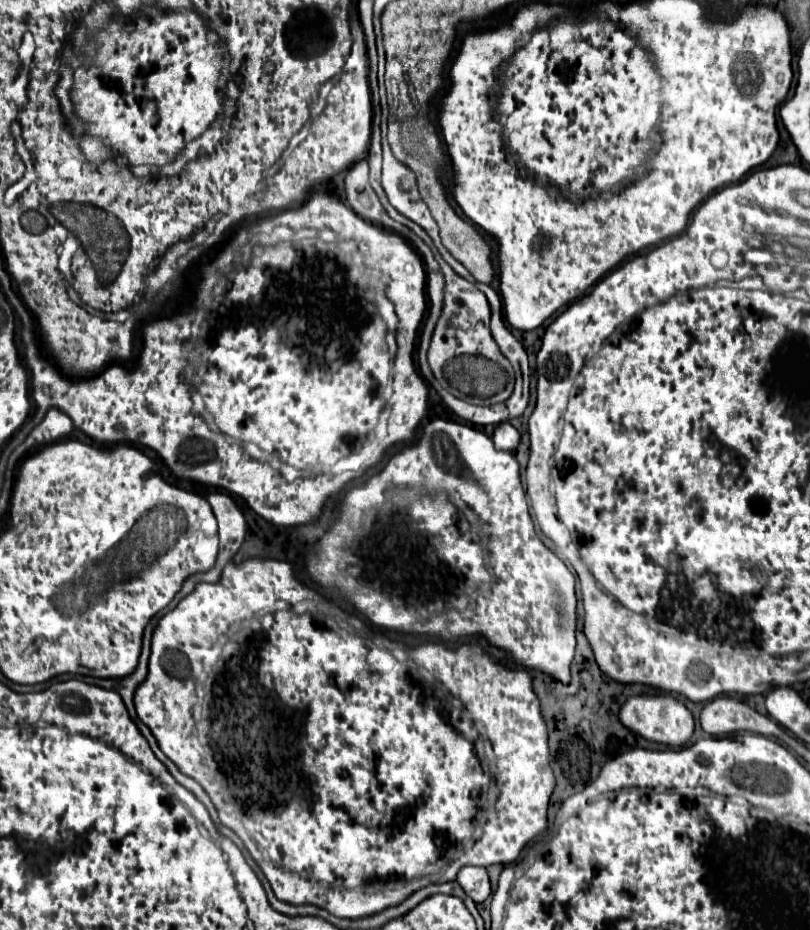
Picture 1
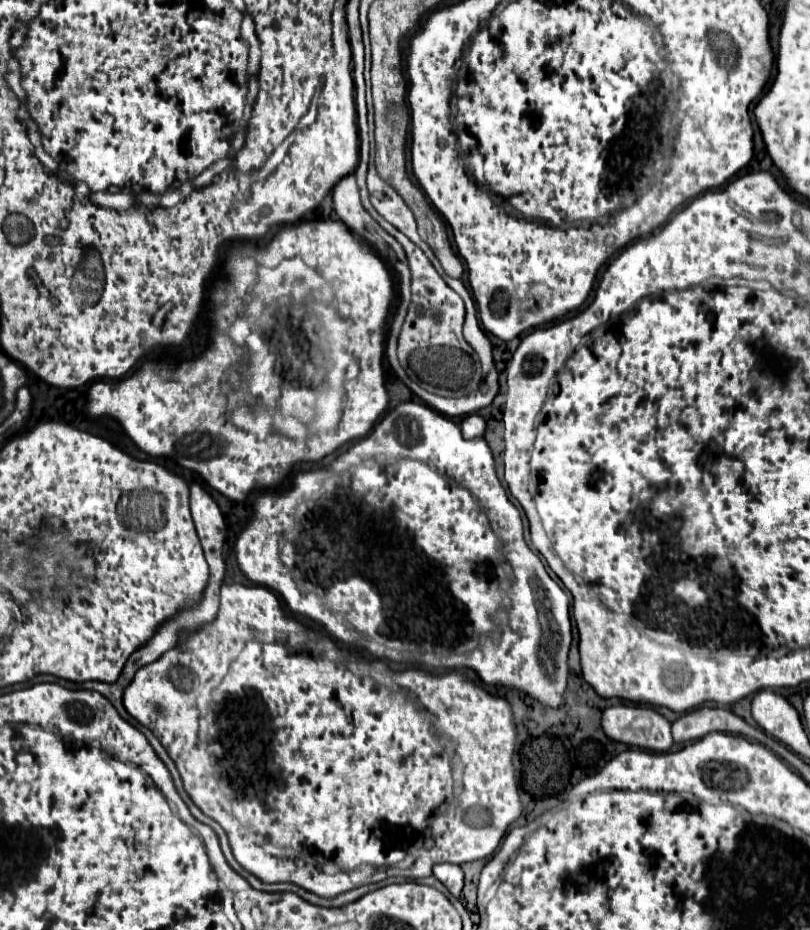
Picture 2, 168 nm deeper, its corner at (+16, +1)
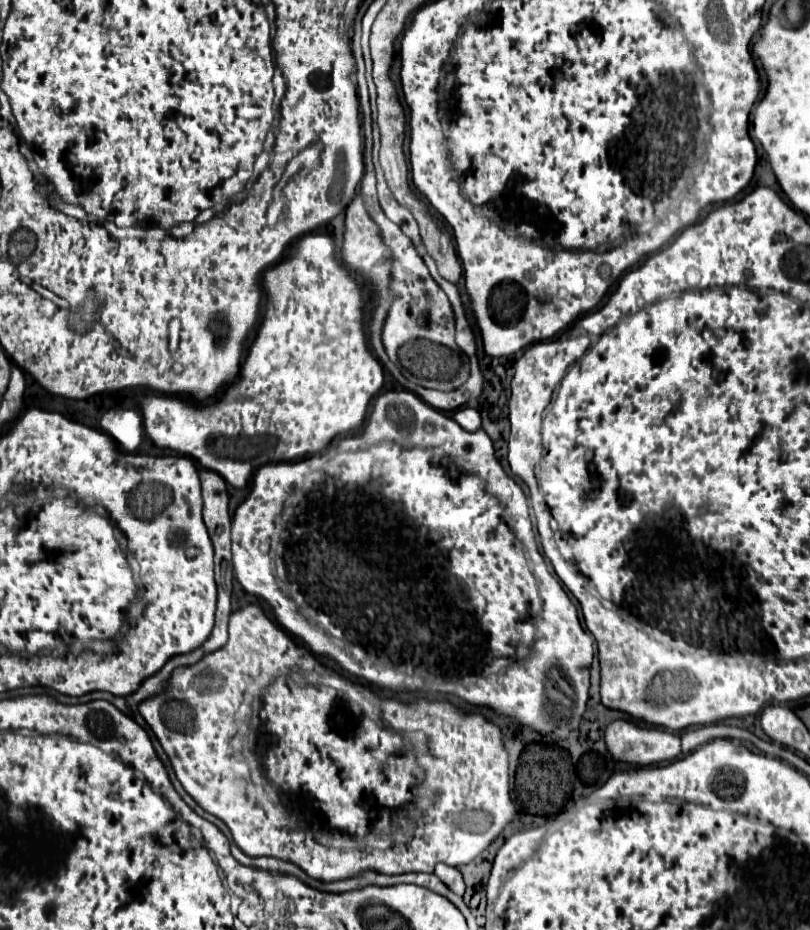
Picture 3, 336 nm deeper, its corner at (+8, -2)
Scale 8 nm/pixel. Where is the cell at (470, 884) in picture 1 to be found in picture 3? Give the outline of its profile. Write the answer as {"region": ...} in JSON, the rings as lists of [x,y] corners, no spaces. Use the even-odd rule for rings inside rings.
{"region":[[[438,864],[436,868],[434,868],[434,874],[454,892],[454,894],[458,894],[458,896],[462,896],[464,894],[464,880],[462,880],[462,874],[456,870],[456,868],[452,868],[452,866],[448,866],[448,864]]]}

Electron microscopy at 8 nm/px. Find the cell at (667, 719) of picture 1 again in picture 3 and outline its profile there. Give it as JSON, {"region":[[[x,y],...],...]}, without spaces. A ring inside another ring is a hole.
{"region":[[[616,720],[606,728],[604,742],[608,746],[608,754],[616,762],[624,762],[630,766],[652,766],[658,762],[670,762],[680,756],[680,738],[674,732],[638,726],[628,720]]]}

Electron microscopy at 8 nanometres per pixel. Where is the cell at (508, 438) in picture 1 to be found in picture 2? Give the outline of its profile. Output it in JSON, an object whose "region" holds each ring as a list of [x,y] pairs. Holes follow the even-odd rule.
{"region":[[[468,415],[462,423],[460,423],[462,435],[464,439],[476,439],[476,437],[484,437],[486,433],[486,421],[480,415]]]}

